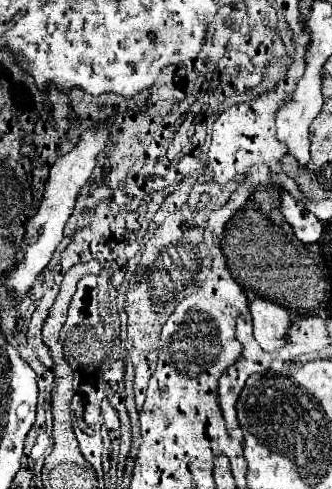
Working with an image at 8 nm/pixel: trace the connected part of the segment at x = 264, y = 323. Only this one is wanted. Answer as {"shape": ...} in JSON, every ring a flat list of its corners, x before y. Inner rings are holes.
{"shape":[[255,296,249,302,249,312,253,318,253,332,255,332,255,340,261,344,263,350,273,352,277,348,281,348,285,344,285,334,289,330,289,312,271,302,269,298,261,298]]}

